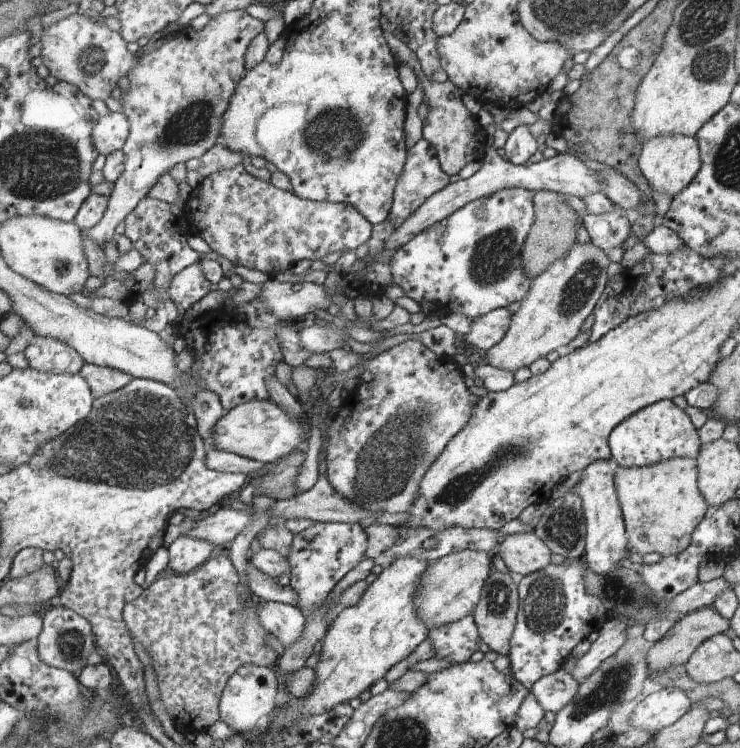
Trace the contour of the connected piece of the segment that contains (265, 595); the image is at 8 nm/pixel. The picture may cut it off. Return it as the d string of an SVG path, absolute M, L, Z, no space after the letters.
M250 560L246 570L250 588L257 598L297 606L299 594L293 584L279 586L271 574L259 570Z

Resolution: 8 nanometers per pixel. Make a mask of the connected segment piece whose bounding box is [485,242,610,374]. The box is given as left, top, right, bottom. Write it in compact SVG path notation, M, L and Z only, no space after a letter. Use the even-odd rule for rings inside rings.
M592 242L576 244L567 258L553 262L545 274L534 278L533 288L529 290L529 296L520 302L520 309L513 316L511 328L505 338L485 351L488 362L495 368L515 374L573 342L581 332L585 320L594 314L604 297L609 280L609 263L607 251Z

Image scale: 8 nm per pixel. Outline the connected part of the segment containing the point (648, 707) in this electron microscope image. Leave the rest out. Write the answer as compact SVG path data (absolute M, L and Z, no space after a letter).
M661 690L651 694L639 704L639 716L635 712L633 720L637 729L659 732L680 718L683 718L694 705L691 696L683 690Z

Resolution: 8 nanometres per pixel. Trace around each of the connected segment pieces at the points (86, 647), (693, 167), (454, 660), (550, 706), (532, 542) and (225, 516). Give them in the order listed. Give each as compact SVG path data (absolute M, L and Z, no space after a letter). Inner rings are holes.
M62 603L45 611L43 630L37 639L38 651L43 662L55 668L68 670L77 676L89 666L87 660L91 653L99 650L91 622L79 616L75 610L65 608Z
M661 134L645 142L639 157L640 169L648 184L657 192L675 195L683 192L701 170L700 143L696 137Z
M474 614L449 626L437 626L435 630L430 630L428 638L436 657L453 665L469 662L471 656L479 651L482 640Z
M561 669L551 676L541 678L531 691L545 710L558 713L577 696L579 688L581 683L573 678L573 674Z
M535 530L505 536L496 552L511 571L523 577L545 570L553 558L548 543Z
M216 508L195 520L195 526L187 532L189 538L205 540L213 546L223 546L235 540L253 522L251 512L239 512L231 508Z

